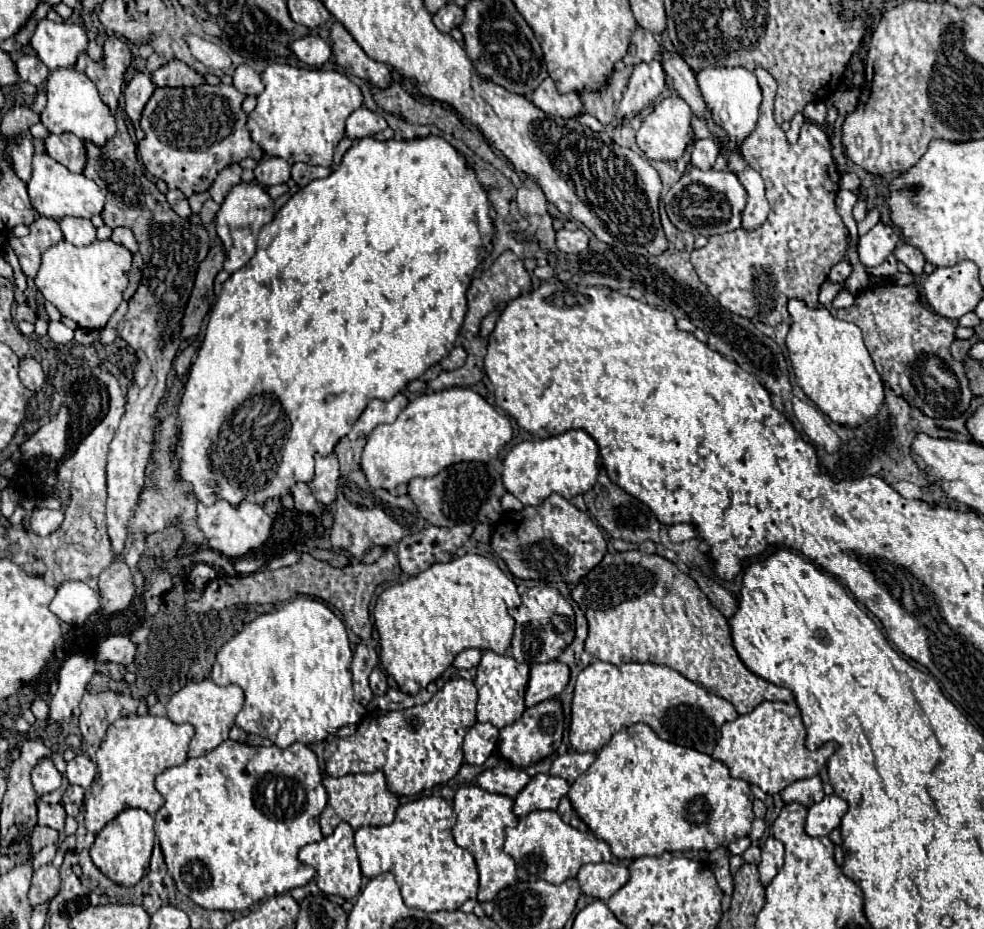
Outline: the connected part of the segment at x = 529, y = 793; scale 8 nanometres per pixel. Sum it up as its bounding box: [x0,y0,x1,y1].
[514,775,570,817]

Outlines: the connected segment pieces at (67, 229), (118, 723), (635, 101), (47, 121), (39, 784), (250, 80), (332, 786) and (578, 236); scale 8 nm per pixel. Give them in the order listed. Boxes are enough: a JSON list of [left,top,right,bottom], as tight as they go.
[[60,217,96,245],[84,715,194,833],[618,59,666,119],[42,69,116,145],[32,759,62,797],[234,65,264,95],[320,771,400,837],[556,229,588,253]]

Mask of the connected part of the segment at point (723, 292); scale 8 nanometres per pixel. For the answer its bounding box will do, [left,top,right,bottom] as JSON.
[692,69,848,327]

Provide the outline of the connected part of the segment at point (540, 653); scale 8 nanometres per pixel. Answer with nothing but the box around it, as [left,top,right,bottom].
[510,585,574,665]

